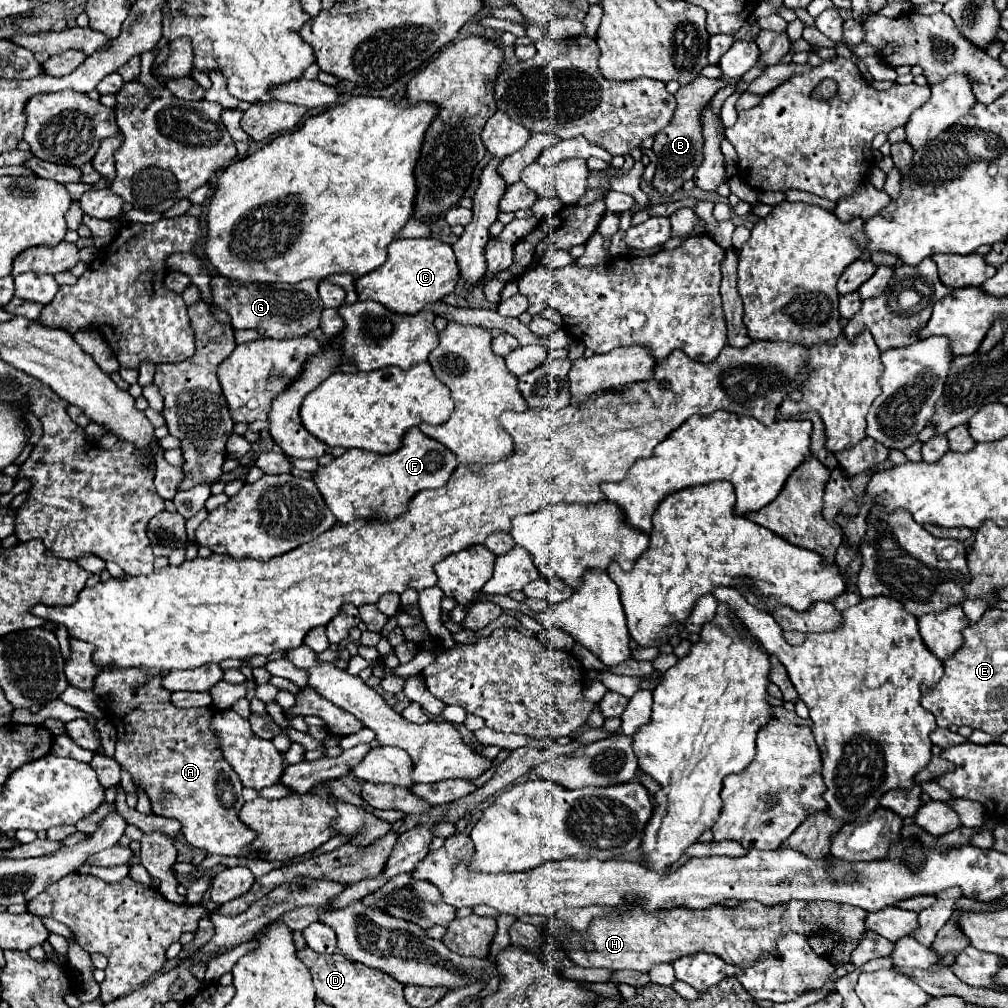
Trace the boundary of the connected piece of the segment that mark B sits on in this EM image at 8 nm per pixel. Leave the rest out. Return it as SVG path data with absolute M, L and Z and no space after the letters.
M697 77L695 81L683 85L677 93L675 93L675 99L677 99L677 109L675 109L675 115L671 119L671 123L659 131L655 135L655 143L653 143L653 153L657 155L657 171L655 171L655 177L653 177L653 187L669 197L673 195L677 189L683 187L683 177L693 179L693 173L697 171L697 167L701 165L703 161L703 155L701 155L701 109L707 101L711 101L711 97L721 89L725 87L725 81L721 79L707 79L707 77Z

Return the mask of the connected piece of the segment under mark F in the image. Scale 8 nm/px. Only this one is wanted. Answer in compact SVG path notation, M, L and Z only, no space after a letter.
M419 427L405 433L403 443L389 455L377 455L361 449L347 449L341 457L315 471L315 485L323 493L325 503L343 523L355 521L355 517L387 517L393 519L407 509L409 499L423 489L443 487L455 471L455 455L439 441L429 439Z

